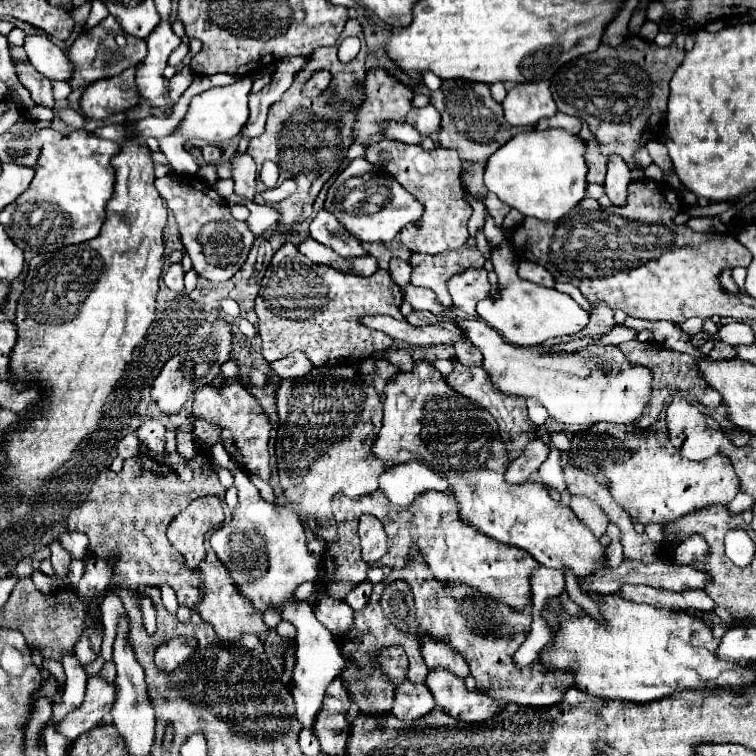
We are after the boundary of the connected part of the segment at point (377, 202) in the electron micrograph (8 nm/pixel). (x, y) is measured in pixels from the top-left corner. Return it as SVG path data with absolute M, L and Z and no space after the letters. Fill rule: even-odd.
M364 157L354 159L336 177L328 189L324 209L328 209L328 213L332 213L352 237L360 237L364 243L388 243L404 225L414 223L422 215L422 205L388 173L380 173L374 165L364 161Z

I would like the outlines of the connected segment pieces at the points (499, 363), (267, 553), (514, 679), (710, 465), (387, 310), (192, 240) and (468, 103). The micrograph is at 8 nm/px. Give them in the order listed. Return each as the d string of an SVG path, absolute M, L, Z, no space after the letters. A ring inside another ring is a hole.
M458 321L466 337L482 351L482 367L502 393L538 399L558 423L634 425L652 395L652 371L632 365L616 345L592 343L582 351L542 353L538 347L514 347L484 321Z
M220 443L212 445L212 459L234 475L234 485L238 489L238 505L232 513L230 523L212 533L210 547L226 565L240 595L244 595L258 613L264 613L270 607L280 609L282 619L290 621L296 627L296 667L292 673L292 697L296 705L298 723L302 727L312 727L322 707L326 687L334 677L340 675L344 665L336 637L328 633L324 625L314 617L312 605L308 605L308 601L298 601L294 597L294 591L300 583L314 581L320 577L318 559L306 549L304 529L296 511L264 501L258 489L252 485L250 477L242 469L238 469L236 461L228 457L226 449Z
M416 547L412 549L412 561L404 569L394 569L392 577L394 581L402 579L410 585L416 603L416 621L422 631L462 653L480 693L508 703L548 707L560 703L562 697L552 695L552 691L544 691L544 687L572 687L572 675L568 673L546 671L538 663L524 667L522 671L514 667L512 655L524 643L530 631L530 609L510 609L508 605L488 599L466 585L442 585L430 575L428 565L424 565L424 559L418 555Z
M592 427L586 431L578 431L572 437L572 443L576 443L576 445L572 451L568 451L570 465L574 469L586 471L590 475L598 475L598 473L606 475L608 489L610 489L614 501L630 515L632 523L642 523L642 525L672 523L672 521L684 517L686 513L692 513L694 509L702 509L702 507L714 505L714 503L726 505L738 493L738 477L736 477L728 457L716 455L716 457L710 457L706 461L684 459L684 457L680 457L680 453L670 442L668 433L660 433L660 437L658 437L658 433L654 433L654 431L650 431L650 433L642 431L642 435L638 435L638 438L625 436L622 440L618 437L612 437L608 433L596 433L596 429Z
M284 243L272 257L256 297L256 315L258 315L258 333L262 337L262 357L266 361L278 361L294 351L306 353L314 367L336 367L352 365L390 349L392 339L378 330L368 328L360 323L364 315L390 315L402 319L402 289L392 281L390 273L378 269L372 277L358 277L352 273L340 273L328 265L318 265L308 261L296 245Z
M170 173L166 177L156 179L156 189L178 221L182 243L192 259L192 269L208 281L228 281L242 267L252 247L254 233L250 231L248 223L236 221L230 215L228 203L214 191L214 187L206 185L194 175Z
M444 81L440 91L428 91L426 87L414 87L414 91L426 93L432 105L440 111L442 123L438 141L446 149L456 149L460 159L486 163L486 159L514 135L530 131L530 127L512 127L504 121L502 105L490 97L488 85L476 85L472 81Z

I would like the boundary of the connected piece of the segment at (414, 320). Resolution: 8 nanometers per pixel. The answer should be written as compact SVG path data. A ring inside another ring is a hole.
M412 311L412 315L406 317L412 325L428 325L434 324L438 321L438 318L428 311ZM426 321L426 323L424 323Z

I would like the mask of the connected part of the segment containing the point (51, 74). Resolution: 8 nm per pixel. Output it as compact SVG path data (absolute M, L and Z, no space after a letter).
M26 35L24 49L36 71L48 79L66 81L72 75L72 65L68 55L50 41L46 35Z

